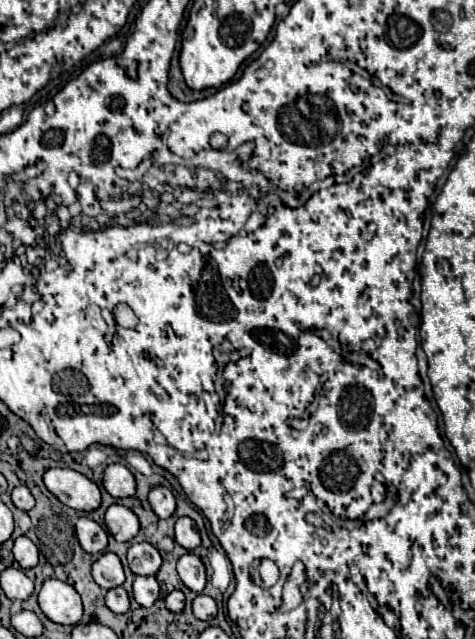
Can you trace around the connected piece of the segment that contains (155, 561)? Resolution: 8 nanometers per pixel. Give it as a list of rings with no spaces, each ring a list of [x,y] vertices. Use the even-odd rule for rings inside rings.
[[[148,542],[132,544],[126,552],[126,558],[128,558],[130,570],[140,576],[154,576],[162,564],[160,552]]]

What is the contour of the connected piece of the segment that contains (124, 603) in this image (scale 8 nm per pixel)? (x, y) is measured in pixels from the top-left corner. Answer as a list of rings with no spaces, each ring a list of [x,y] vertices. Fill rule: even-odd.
[[[122,586],[108,590],[108,592],[104,594],[104,600],[106,600],[106,606],[108,606],[112,612],[116,612],[116,614],[124,614],[124,612],[128,612],[128,608],[130,608],[128,594],[126,594],[126,590],[124,590]]]

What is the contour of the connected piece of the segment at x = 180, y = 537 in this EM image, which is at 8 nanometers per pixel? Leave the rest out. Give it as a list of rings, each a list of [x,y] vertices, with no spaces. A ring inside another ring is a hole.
[[[178,518],[174,524],[174,540],[180,546],[186,546],[186,550],[194,550],[196,546],[200,546],[200,534],[196,528],[196,522],[192,518]]]

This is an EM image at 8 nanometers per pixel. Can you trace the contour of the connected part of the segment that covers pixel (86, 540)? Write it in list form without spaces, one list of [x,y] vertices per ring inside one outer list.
[[[78,518],[74,524],[76,538],[82,544],[82,548],[90,554],[100,554],[108,546],[108,534],[106,530],[96,524],[92,518]]]

